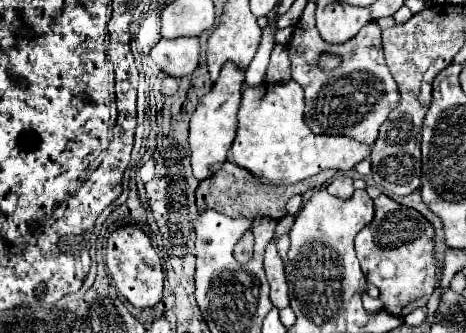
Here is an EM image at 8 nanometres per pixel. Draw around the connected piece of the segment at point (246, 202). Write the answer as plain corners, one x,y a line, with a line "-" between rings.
226,162
220,172
216,172
216,176
200,182
198,190
196,190
196,206
200,212
214,208
226,216
270,216
270,218
284,218
286,216
286,200
292,198
294,194
304,194
306,190
318,188
320,186
320,178
310,178
298,184
290,184
290,186
266,186
262,184
256,176
252,176
250,172
246,172
244,168
238,168
234,162

